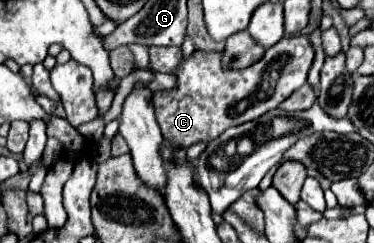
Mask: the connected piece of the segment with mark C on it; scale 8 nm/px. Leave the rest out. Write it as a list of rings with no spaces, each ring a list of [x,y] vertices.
[[[307,36],[281,38],[279,44],[267,48],[265,58],[241,70],[223,70],[221,52],[195,50],[189,58],[183,58],[179,46],[149,48],[149,70],[153,74],[165,72],[177,76],[173,90],[153,94],[153,108],[165,142],[173,148],[189,148],[195,142],[211,142],[231,126],[257,120],[305,84],[311,64],[313,48]]]

